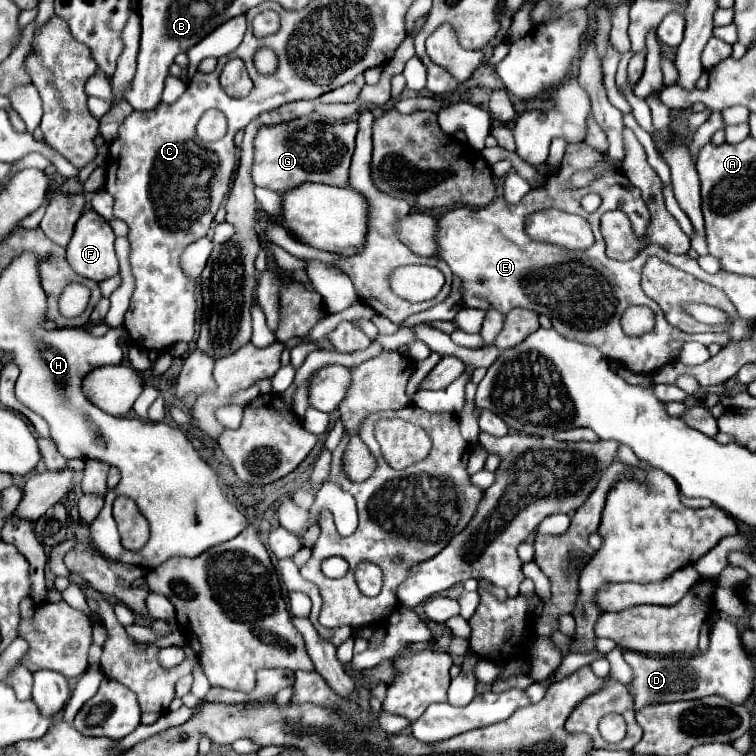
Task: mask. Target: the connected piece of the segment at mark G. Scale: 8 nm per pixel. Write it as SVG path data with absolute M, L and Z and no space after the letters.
M298 118L288 124L260 128L254 140L256 148L252 168L254 184L270 188L278 194L304 182L348 186L348 168L354 152L356 132L358 126L354 120L340 124L326 124L326 122L312 122L308 118Z

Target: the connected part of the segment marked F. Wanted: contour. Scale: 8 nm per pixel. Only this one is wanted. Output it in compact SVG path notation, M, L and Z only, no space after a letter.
M86 210L76 222L74 236L68 244L68 264L74 268L76 274L96 280L96 282L102 282L118 274L118 258L114 252L114 232L110 224L94 210Z

